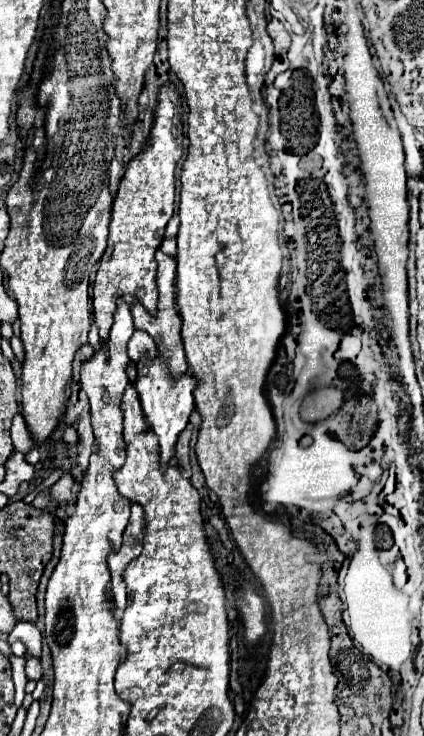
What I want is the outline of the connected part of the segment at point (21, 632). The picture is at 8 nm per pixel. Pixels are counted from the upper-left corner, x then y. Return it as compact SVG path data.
M18 621L13 632L8 635L8 643L21 641L31 656L41 658L42 635L40 630L29 622Z

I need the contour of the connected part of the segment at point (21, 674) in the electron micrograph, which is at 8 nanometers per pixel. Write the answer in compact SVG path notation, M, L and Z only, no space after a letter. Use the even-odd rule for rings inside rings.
M11 656L9 660L11 660L11 664L13 664L13 682L15 682L15 688L17 688L15 704L21 706L23 696L25 696L25 684L27 684L27 676L25 676L25 658Z

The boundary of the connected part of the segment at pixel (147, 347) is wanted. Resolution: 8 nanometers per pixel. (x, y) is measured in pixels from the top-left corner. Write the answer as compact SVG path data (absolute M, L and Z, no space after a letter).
M135 330L127 346L129 346L127 354L129 354L129 358L131 358L133 362L137 362L137 360L143 356L143 352L145 352L145 354L149 354L149 356L153 356L153 354L157 352L157 348L155 348L153 340L151 340L151 338L149 338L149 334L147 334L147 332L143 332L143 330Z

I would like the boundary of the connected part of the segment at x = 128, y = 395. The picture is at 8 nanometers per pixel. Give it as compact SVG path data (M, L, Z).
M129 382L127 392L123 394L123 436L125 436L125 442L131 442L133 436L143 430L147 430L147 422L143 420L143 410L141 410L135 386L133 386L133 382Z

